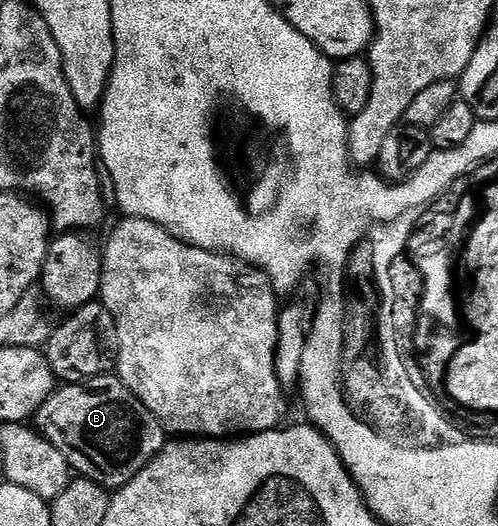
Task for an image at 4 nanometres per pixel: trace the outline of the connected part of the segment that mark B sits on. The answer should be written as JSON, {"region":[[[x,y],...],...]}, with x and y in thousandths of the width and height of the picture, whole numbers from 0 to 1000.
{"region":[[[239,713],[191,715],[161,730],[129,730],[114,736],[68,793],[70,812],[82,829],[114,852],[133,871],[139,892],[155,907],[187,913],[219,932],[251,928],[283,894],[333,850],[333,816],[289,766],[243,726]]]}

